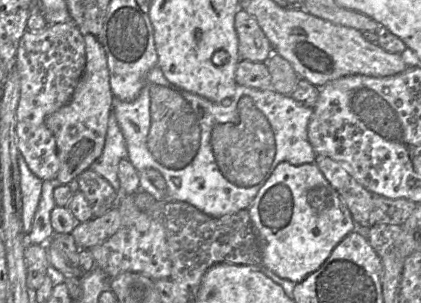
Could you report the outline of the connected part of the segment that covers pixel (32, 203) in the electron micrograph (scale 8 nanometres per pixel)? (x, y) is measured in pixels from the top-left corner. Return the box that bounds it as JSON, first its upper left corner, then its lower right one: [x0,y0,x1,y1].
[17,152,43,235]

